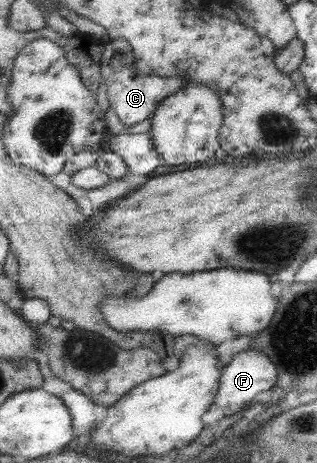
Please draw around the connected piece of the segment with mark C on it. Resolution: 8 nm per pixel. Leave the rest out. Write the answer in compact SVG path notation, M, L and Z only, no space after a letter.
M120 38L112 39L110 44L106 44L101 60L101 76L107 82L106 94L109 104L115 110L121 124L126 126L126 128L138 125L139 122L150 118L160 101L171 96L180 85L188 81L182 74L177 74L177 76L171 76L170 78L141 75L134 72L131 59L128 41Z

